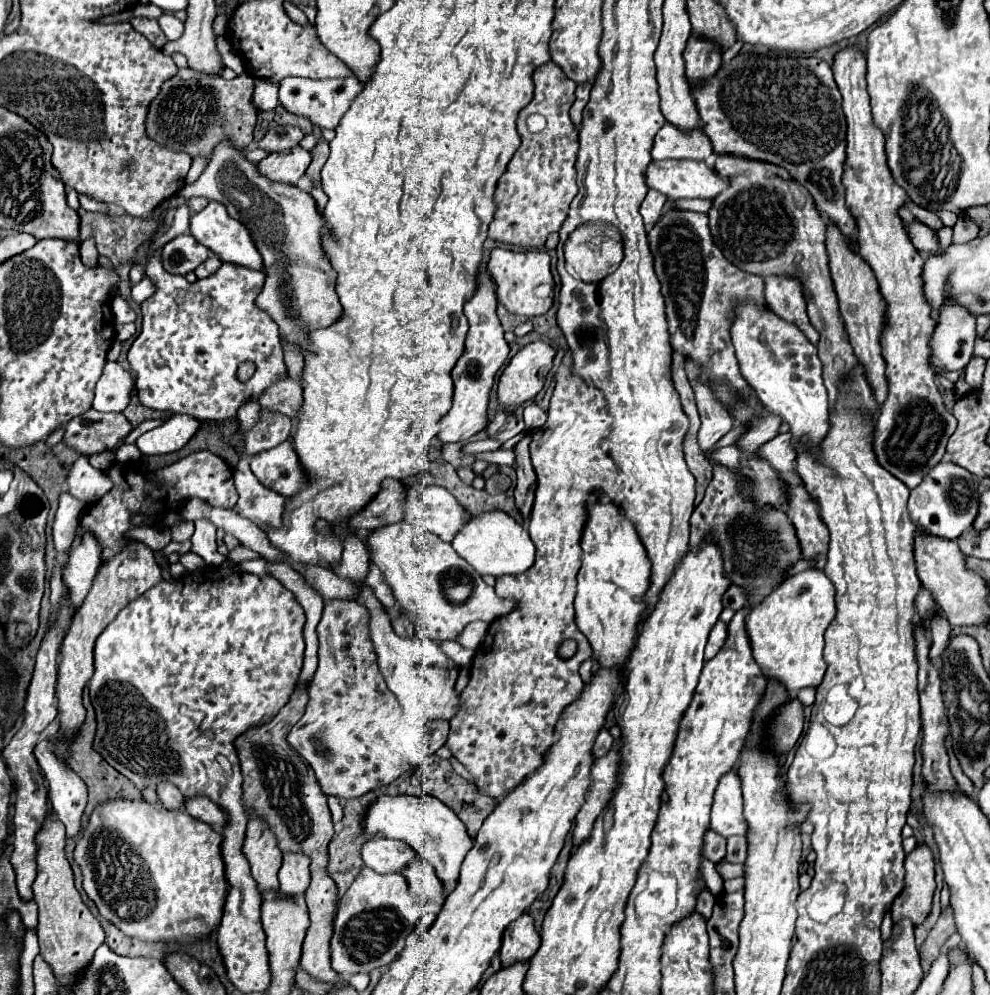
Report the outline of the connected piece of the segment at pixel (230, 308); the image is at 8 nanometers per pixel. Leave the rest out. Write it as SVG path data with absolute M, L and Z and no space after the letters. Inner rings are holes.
M161 227L151 235L151 239L141 243L133 259L133 265L143 265L145 277L149 277L155 285L155 293L141 303L143 329L127 353L127 361L135 373L137 397L145 407L169 413L195 415L201 421L235 419L239 407L245 401L249 401L251 397L259 399L265 389L269 389L273 383L287 375L277 325L267 313L261 313L261 309L257 309L255 305L255 297L261 293L265 273L257 269L245 269L243 265L235 263L223 263L217 273L189 283L183 275L173 275L165 271L161 261L161 249L153 249L153 241L159 235L163 235ZM241 361L253 361L257 365L255 379L249 379L245 383L235 379L235 371Z

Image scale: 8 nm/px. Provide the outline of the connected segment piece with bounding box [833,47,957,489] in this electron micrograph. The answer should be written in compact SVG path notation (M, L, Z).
M847 47L835 55L833 73L843 95L843 113L849 125L847 159L843 165L847 209L857 223L859 253L871 261L871 269L875 271L881 293L889 305L887 331L881 341L881 345L885 345L885 361L889 361L889 397L881 407L875 425L873 451L877 461L889 473L913 489L945 455L945 445L957 427L957 419L945 411L941 393L935 385L929 343L937 321L931 317L931 309L921 297L921 265L925 259L913 247L905 233L905 223L899 217L899 209L907 203L909 195L889 173L885 139L871 119L865 71L865 55L855 47Z

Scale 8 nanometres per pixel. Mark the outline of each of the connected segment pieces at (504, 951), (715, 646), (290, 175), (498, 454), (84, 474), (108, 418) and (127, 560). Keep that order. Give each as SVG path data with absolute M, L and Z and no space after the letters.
M523 913L503 933L503 945L499 951L501 965L509 967L517 961L529 961L537 949L539 949L539 933L535 931L533 919L527 913Z
M717 621L715 627L709 633L709 641L707 641L707 647L705 647L705 661L713 659L719 653L719 649L725 643L725 637L727 637L727 625L723 621Z
M293 147L285 153L267 155L263 161L257 163L257 169L271 181L297 185L299 177L307 171L309 163L311 163L311 153L301 147Z
M497 449L493 453L479 453L475 459L483 459L487 463L497 463L497 465L513 465L515 463L515 455L513 449L505 451L505 449Z
M79 457L71 465L65 485L73 497L77 497L85 503L93 503L93 501L101 499L111 489L109 479L99 469L95 469L87 457Z
M89 409L65 425L63 443L81 455L95 455L107 449L113 451L131 431L133 425L123 413L99 413Z
M143 543L133 545L133 549L125 549L125 553L119 553L119 557L113 557L113 561L109 561L109 565L105 565L97 571L93 587L87 593L83 605L77 609L77 613L71 621L71 627L61 645L59 679L57 679L57 691L55 691L61 729L55 739L53 753L63 765L69 767L69 755L71 755L69 747L75 741L75 737L87 717L87 709L83 705L83 689L93 675L93 647L95 647L97 637L103 633L107 623L111 623L127 603L131 603L141 593L149 591L151 587L155 587L161 581L163 581L161 567L155 563L153 551Z

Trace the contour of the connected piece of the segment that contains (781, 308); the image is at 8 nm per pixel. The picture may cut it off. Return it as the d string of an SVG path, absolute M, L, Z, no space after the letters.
M765 277L765 301L777 317L799 327L807 335L807 339L813 345L817 345L819 333L809 323L805 311L805 297L801 293L801 283L797 279Z

